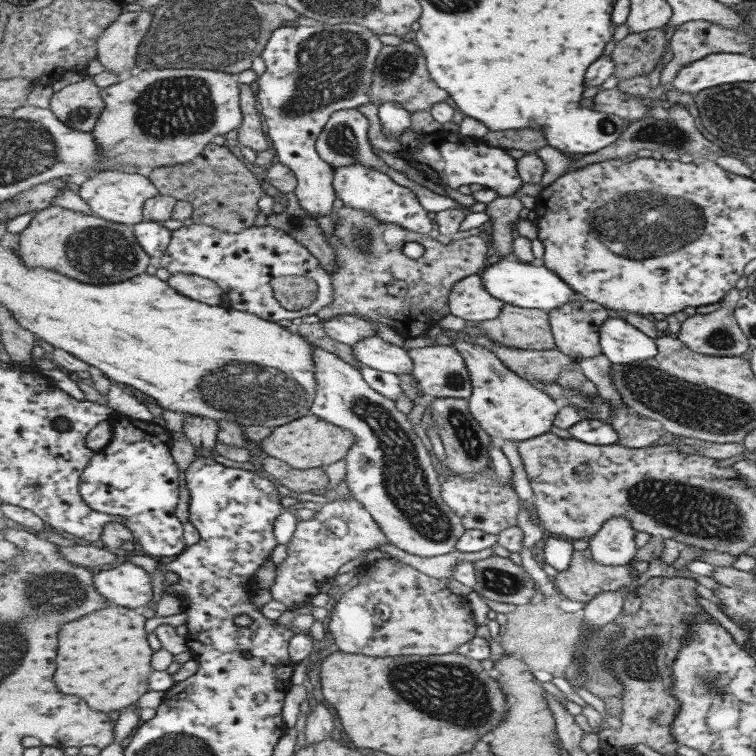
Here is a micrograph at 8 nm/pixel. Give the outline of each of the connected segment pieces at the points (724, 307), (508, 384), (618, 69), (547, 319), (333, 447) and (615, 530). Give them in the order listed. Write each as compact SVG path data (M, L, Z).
M731 288L719 301L719 309L708 314L694 314L687 317L677 332L679 339L689 350L707 356L737 356L749 352L751 346L748 338L741 332L733 316L733 308L742 295L737 289Z
M445 329L444 332L453 337L451 344L465 357L473 385L469 408L474 419L481 423L489 436L500 441L513 440L519 443L544 435L549 432L549 428L553 428L561 405L548 392L522 377L520 373L513 372L494 351L480 344L464 341L457 336L459 331Z
M651 29L629 33L617 41L609 57L615 63L613 75L617 80L639 74L649 74L659 64L667 47L665 31Z
M507 304L496 319L471 323L470 328L488 333L497 343L513 348L541 351L558 348L552 316L539 308Z
M315 414L304 416L292 423L275 427L273 433L260 441L261 447L268 456L284 460L296 469L326 467L333 462L346 460L349 449L357 443L357 436L345 428L323 420Z
M625 518L609 519L601 530L589 539L593 558L605 566L623 566L632 560L635 548L631 520Z

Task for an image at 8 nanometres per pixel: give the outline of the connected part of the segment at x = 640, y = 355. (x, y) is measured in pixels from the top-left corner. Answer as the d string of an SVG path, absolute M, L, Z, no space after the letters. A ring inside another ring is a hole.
M609 317L600 331L603 354L612 364L649 360L657 354L655 341L623 319Z

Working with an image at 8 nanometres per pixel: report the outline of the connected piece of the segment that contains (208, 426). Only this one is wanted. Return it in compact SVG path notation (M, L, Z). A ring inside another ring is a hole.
M184 414L184 430L185 436L195 446L196 456L203 455L211 457L211 450L216 450L218 434L221 430L218 421L209 417L201 417L201 415Z

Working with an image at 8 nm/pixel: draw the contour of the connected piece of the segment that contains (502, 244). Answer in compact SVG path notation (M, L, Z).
M515 196L500 197L486 205L486 211L491 215L491 245L492 252L513 258L513 229L523 210L524 202Z

